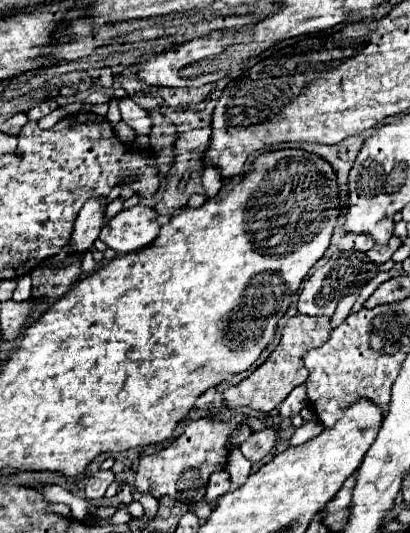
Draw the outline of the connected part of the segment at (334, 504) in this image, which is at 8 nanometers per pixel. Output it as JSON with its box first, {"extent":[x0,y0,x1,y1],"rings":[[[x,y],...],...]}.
{"extent":[321,472,356,515],"rings":[[[356,472],[351,475],[345,483],[342,485],[341,489],[338,491],[336,496],[330,500],[324,509],[321,511],[322,514],[328,515],[336,513],[342,509],[348,508],[351,505],[351,497],[353,492],[353,487],[355,485]]]}

